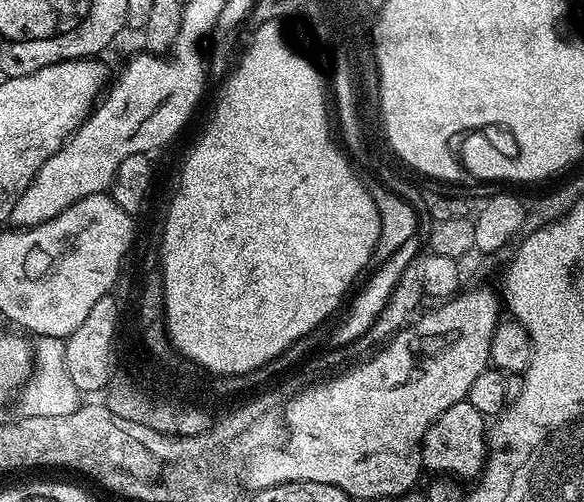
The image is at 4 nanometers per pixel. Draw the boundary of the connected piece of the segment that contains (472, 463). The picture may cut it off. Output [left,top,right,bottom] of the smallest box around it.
[421,401,489,479]

